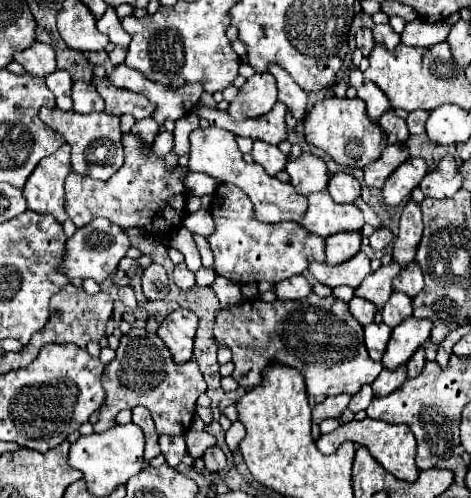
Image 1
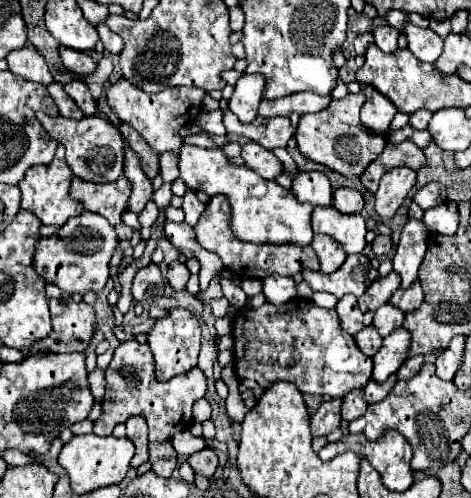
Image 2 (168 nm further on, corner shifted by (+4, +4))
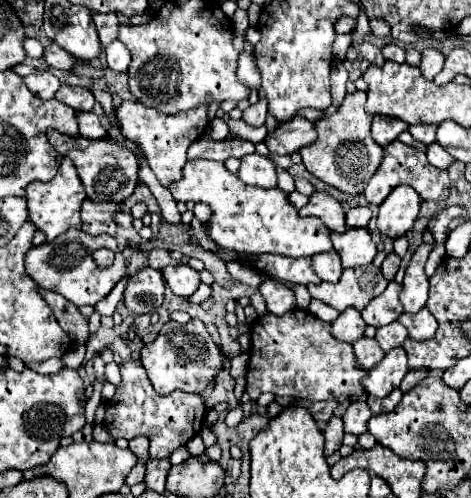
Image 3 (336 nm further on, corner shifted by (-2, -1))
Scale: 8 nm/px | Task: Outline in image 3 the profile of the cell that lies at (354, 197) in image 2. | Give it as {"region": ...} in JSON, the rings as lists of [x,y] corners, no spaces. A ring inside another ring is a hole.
{"region":[[[368,205],[366,207],[350,207],[346,211],[346,225],[348,227],[366,227],[370,217],[372,217],[372,211]]]}

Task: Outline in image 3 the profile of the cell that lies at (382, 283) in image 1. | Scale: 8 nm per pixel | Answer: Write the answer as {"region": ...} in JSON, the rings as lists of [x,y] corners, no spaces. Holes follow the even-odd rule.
{"region":[[[390,281],[388,287],[378,297],[374,297],[368,303],[368,307],[362,311],[362,319],[374,327],[382,327],[382,325],[396,321],[400,317],[400,313],[404,311],[404,307],[400,307],[400,299],[398,299],[400,287],[402,287],[400,283]]]}

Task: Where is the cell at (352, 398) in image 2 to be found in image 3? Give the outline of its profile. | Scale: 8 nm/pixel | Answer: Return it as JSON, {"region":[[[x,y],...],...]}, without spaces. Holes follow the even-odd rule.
{"region":[[[354,401],[350,403],[350,407],[346,409],[342,421],[344,421],[344,431],[346,433],[354,433],[354,435],[362,435],[366,431],[366,423],[372,417],[368,405],[364,401]]]}

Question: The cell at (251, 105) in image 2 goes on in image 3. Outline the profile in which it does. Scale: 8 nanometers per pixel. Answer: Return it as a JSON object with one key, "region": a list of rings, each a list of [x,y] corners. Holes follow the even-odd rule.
{"region":[[[258,99],[254,105],[250,105],[250,107],[242,113],[242,119],[244,119],[248,125],[254,125],[254,127],[264,125],[264,121],[266,121],[266,103],[264,103],[264,99]]]}

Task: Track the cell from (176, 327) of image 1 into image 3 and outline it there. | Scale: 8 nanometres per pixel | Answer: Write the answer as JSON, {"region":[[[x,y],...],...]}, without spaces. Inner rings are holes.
{"region":[[[190,319],[188,323],[166,323],[158,337],[144,345],[140,351],[140,361],[160,395],[168,395],[176,389],[188,393],[202,393],[214,379],[220,367],[224,367],[224,357],[210,339],[204,323],[200,319]]]}

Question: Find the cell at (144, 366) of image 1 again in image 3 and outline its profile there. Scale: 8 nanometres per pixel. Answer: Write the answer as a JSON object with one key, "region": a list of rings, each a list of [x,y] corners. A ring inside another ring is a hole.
{"region":[[[130,359],[130,361],[122,363],[120,373],[122,373],[122,383],[116,387],[116,395],[110,399],[110,403],[106,403],[106,419],[104,419],[104,427],[114,439],[124,437],[130,441],[136,435],[146,435],[150,439],[150,457],[154,459],[154,457],[170,457],[174,449],[186,445],[194,435],[200,433],[200,429],[204,425],[204,415],[206,415],[206,405],[204,405],[202,395],[192,395],[186,391],[158,395],[138,359]]]}

